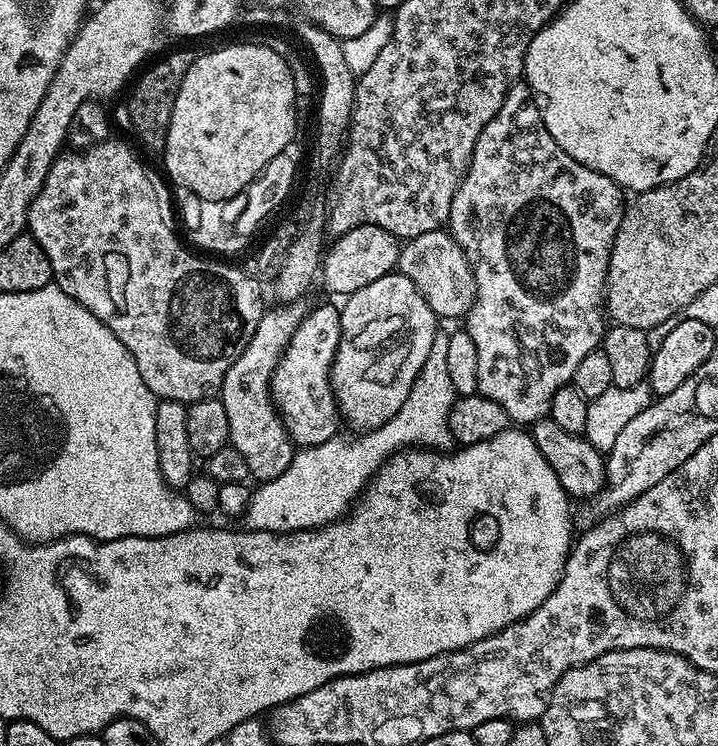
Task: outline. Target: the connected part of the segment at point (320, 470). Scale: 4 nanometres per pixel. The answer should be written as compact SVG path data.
M437 338L434 346L430 346L430 358L426 358L426 366L422 366L420 377L414 382L402 410L396 416L390 417L380 428L365 431L357 440L340 440L333 438L322 442L313 448L299 449L293 455L292 464L278 478L265 480L253 491L248 510L244 513L243 523L253 532L301 532L303 528L320 528L339 520L351 509L354 501L364 491L369 480L389 456L407 449L409 446L423 446L428 450L444 450L447 444L453 443L452 431L448 429L448 415L452 404L458 397L454 390L454 382L450 382L450 374L446 367L447 339Z

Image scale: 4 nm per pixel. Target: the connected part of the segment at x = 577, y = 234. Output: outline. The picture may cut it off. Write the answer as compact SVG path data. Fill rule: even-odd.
M527 87L511 88L502 102L500 112L490 118L490 122L482 130L478 142L472 151L472 161L468 164L468 171L464 173L464 181L458 186L454 194L454 202L450 206L450 218L447 227L452 236L462 246L470 265L471 283L476 283L474 299L466 313L466 331L470 338L474 338L474 350L478 350L478 386L479 395L498 402L508 415L509 421L520 426L531 426L537 420L545 419L550 410L550 402L558 390L571 381L574 370L578 370L578 362L586 358L586 354L597 351L601 347L606 331L606 280L608 274L608 259L612 253L612 243L618 234L618 226L624 221L626 207L625 189L616 185L613 180L606 178L606 174L598 174L598 170L590 170L590 166L582 166L550 134L540 116L540 109L528 101L530 92Z

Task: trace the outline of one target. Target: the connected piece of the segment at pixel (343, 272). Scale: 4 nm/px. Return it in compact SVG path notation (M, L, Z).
M376 224L354 226L354 230L335 237L331 244L322 256L322 284L324 280L325 286L337 292L340 298L351 296L362 290L362 286L370 286L370 282L378 282L378 278L388 275L397 267L400 259L401 245L397 237L391 236Z

